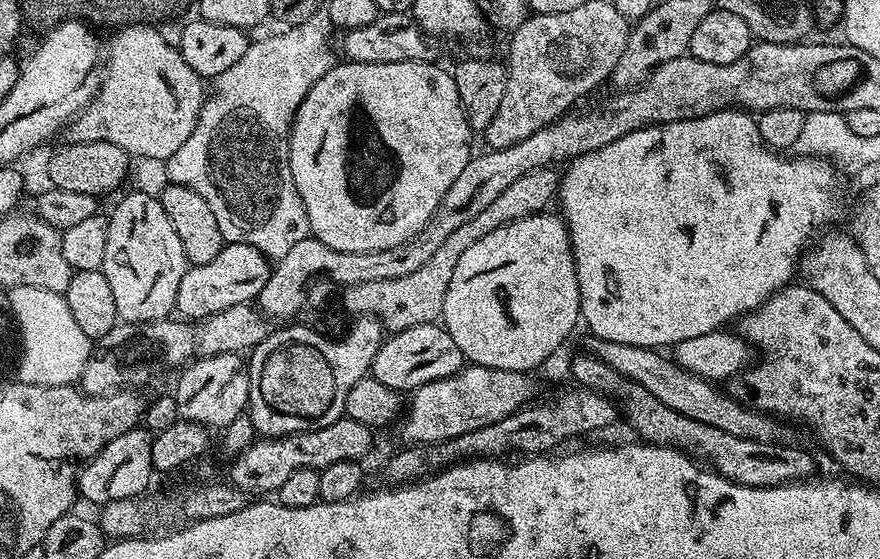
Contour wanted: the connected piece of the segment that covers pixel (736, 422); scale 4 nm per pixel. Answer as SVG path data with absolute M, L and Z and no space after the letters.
M585 335L584 344L587 355L606 362L610 370L618 370L626 378L646 386L662 406L670 406L670 410L678 410L678 414L686 414L686 418L694 418L698 422L706 422L706 426L718 426L718 430L726 430L726 434L734 434L734 438L750 438L754 442L767 444L790 444L797 438L791 423L783 419L768 416L757 408L749 406L745 401L724 392L711 380L703 380L693 372L676 365L675 359L664 357L663 351L642 346L626 346L626 342L610 342L597 336Z

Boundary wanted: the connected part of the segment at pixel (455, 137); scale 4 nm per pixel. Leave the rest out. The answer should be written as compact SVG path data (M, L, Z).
M411 60L410 62L386 62L385 64L354 64L351 62L333 63L332 69L306 94L306 98L298 106L296 117L292 122L292 133L288 141L288 157L290 158L290 174L294 174L294 186L298 186L298 194L302 198L302 206L306 206L308 231L316 239L326 242L334 250L350 250L365 252L366 250L390 250L390 246L402 246L410 238L430 222L434 210L446 198L446 190L462 174L466 162L472 159L474 149L471 140L474 133L468 124L462 102L458 98L458 86L454 82L449 69L439 68L428 60Z

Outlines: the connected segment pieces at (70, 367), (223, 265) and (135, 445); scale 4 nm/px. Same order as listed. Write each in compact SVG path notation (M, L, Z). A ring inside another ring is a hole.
M26 286L26 300L18 300L11 311L14 318L22 318L18 335L27 343L24 351L24 380L38 386L75 385L84 373L86 362L92 357L94 341L82 334L63 295L54 290L42 290L42 286ZM22 302L26 302L26 306L22 306Z
M225 243L214 262L194 264L182 274L175 311L189 322L203 322L214 312L255 301L266 286L270 261L249 244Z
M143 426L126 430L126 434L118 434L91 460L79 469L76 486L81 497L84 496L95 506L103 506L131 496L139 496L145 491L148 479L154 476L152 467L152 437Z

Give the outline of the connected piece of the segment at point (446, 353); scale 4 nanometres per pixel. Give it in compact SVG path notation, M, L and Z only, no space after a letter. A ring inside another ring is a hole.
M439 323L410 326L401 332L393 332L381 344L378 354L372 359L370 374L382 386L390 386L395 392L411 394L426 386L426 382L438 382L438 378L450 378L465 367L462 350L450 338Z

